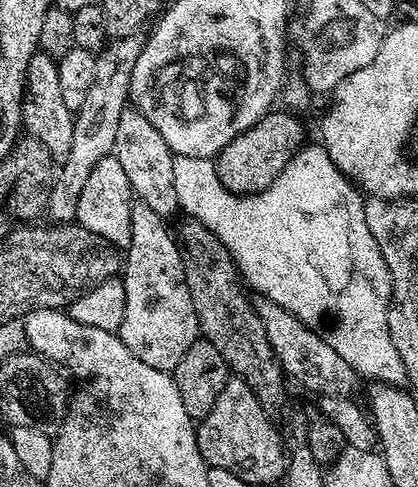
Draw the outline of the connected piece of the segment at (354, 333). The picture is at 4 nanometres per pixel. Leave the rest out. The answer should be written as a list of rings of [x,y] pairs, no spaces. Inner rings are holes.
[[[304,146],[298,155],[295,155],[288,161],[287,168],[279,174],[277,181],[273,181],[273,185],[269,185],[267,191],[259,191],[256,195],[238,196],[233,194],[220,181],[216,164],[211,159],[202,159],[201,157],[175,155],[175,160],[173,161],[173,181],[177,184],[177,201],[179,202],[182,214],[201,221],[201,225],[208,227],[221,241],[221,245],[225,245],[225,249],[229,249],[229,253],[239,267],[240,276],[242,276],[246,286],[252,292],[259,291],[255,293],[258,293],[264,299],[272,299],[274,303],[281,305],[281,309],[285,309],[291,315],[296,315],[306,327],[312,327],[326,343],[333,345],[333,349],[337,349],[337,353],[341,353],[341,357],[345,357],[345,361],[349,361],[349,365],[353,365],[353,369],[359,372],[360,376],[367,377],[367,375],[371,375],[376,371],[379,374],[376,376],[382,382],[389,384],[396,382],[394,371],[394,367],[397,367],[396,354],[391,335],[387,332],[387,313],[389,307],[388,304],[382,303],[382,299],[390,300],[392,298],[391,274],[385,265],[385,257],[381,253],[373,233],[369,233],[369,225],[365,221],[365,209],[363,208],[364,196],[351,180],[343,176],[341,169],[337,169],[337,165],[333,165],[329,153],[323,146]],[[362,295],[367,299],[372,299],[372,303],[365,304],[359,311],[359,298]]]

